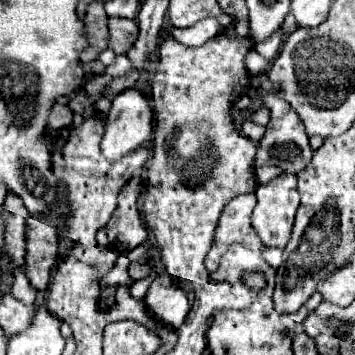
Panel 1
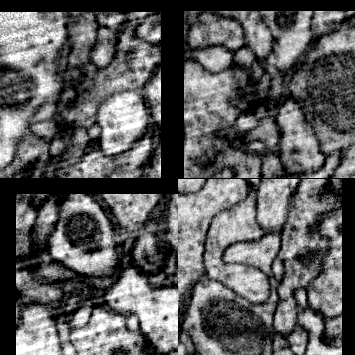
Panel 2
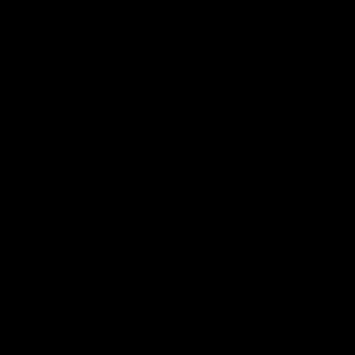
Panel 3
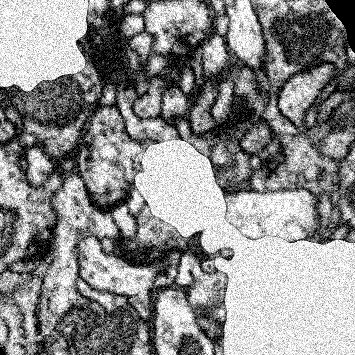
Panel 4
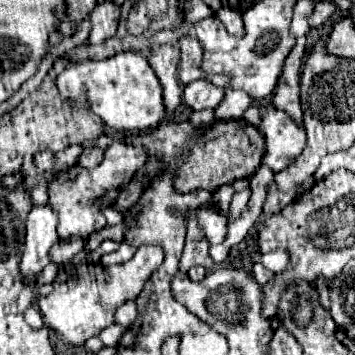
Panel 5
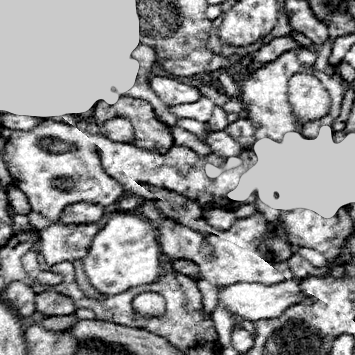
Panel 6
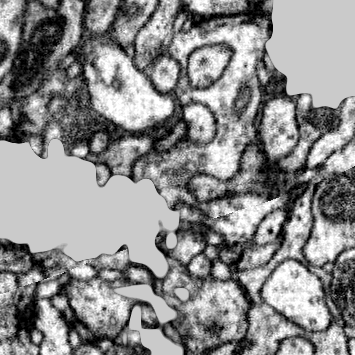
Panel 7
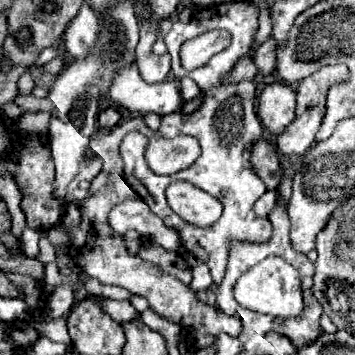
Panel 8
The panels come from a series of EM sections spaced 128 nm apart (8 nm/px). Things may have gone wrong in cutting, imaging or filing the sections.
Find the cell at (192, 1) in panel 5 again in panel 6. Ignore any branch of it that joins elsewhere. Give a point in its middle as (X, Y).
(19, 204)

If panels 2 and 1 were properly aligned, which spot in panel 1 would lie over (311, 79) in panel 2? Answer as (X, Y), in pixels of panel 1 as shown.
(293, 65)

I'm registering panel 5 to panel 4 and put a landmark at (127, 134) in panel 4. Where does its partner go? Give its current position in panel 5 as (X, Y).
(185, 239)

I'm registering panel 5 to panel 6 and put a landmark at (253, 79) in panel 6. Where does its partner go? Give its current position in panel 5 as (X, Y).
(237, 289)

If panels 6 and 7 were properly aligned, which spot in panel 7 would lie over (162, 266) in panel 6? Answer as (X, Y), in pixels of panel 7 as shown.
(99, 130)

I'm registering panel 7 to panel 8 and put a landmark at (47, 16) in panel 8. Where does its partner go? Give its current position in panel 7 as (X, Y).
(50, 31)

